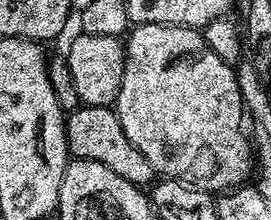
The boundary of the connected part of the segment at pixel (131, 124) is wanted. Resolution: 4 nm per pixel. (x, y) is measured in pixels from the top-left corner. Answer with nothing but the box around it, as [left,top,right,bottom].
[113,24,253,192]

